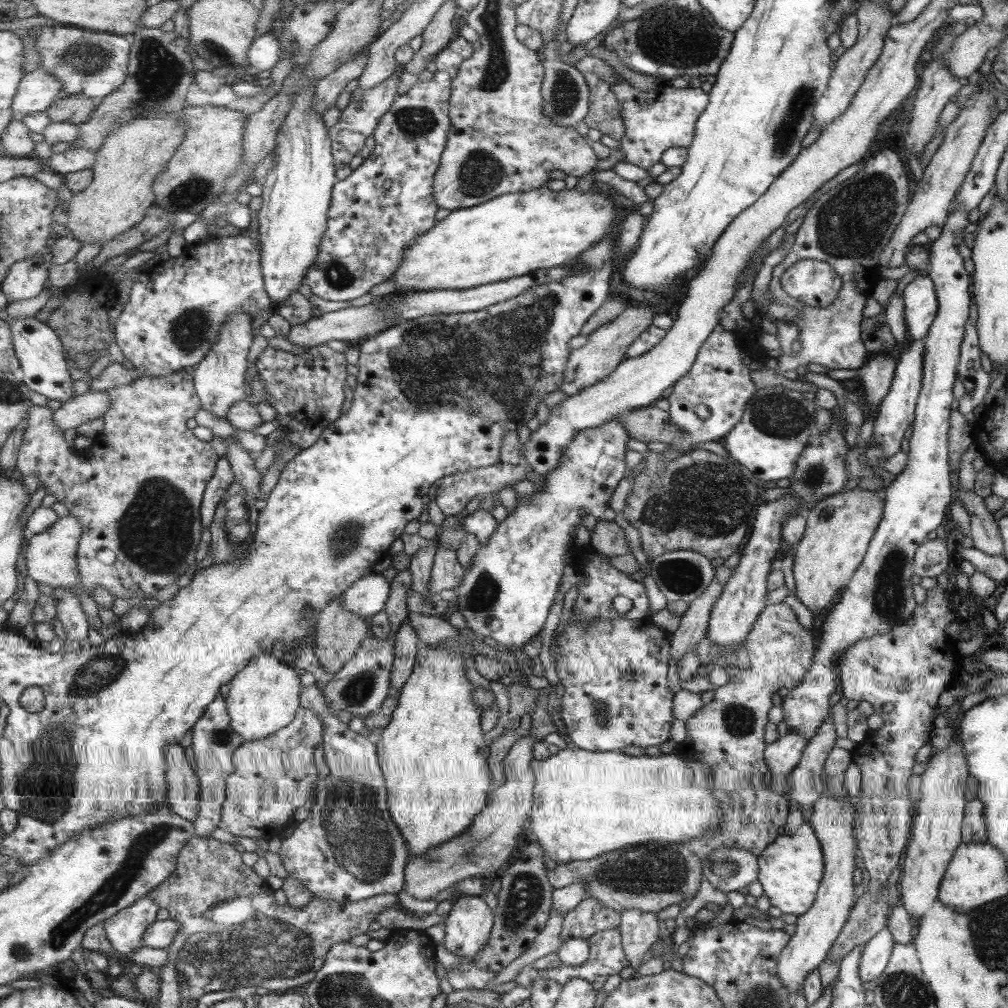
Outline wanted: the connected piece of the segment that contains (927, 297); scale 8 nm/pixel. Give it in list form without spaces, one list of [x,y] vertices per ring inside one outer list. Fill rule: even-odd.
[[[926,275],[913,278],[902,290],[904,321],[911,340],[923,339],[936,318],[939,302],[932,279]]]

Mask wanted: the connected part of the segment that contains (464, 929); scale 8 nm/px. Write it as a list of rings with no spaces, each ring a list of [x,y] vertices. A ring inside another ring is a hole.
[[[460,896],[445,920],[446,938],[443,945],[455,956],[473,960],[485,948],[491,934],[493,914],[479,896]]]

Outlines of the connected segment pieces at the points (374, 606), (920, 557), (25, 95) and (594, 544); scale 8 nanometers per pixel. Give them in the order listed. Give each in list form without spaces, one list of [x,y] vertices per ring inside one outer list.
[[[380,573],[365,575],[344,591],[344,607],[367,619],[385,611],[392,593],[391,583]]]
[[[925,540],[912,558],[912,574],[933,578],[942,573],[952,561],[943,540]]]
[[[43,68],[36,69],[27,73],[21,81],[13,103],[14,118],[23,120],[26,114],[45,112],[55,101],[67,96],[62,80],[57,75]]]
[[[597,518],[590,538],[589,546],[606,558],[629,553],[623,530],[613,520],[605,521]]]

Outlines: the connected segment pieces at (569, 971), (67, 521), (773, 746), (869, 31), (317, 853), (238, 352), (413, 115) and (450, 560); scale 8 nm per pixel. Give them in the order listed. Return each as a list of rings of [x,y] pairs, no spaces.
[[[616,928],[602,930],[601,932],[595,933],[593,937],[589,937],[587,943],[589,948],[588,958],[587,961],[585,961],[581,966],[557,966],[535,970],[531,975],[531,983],[533,983],[533,975],[535,975],[535,973],[536,976],[550,978],[553,982],[558,982],[561,986],[563,986],[568,980],[582,978],[591,985],[591,990],[594,990],[596,993],[603,988],[603,982],[605,982],[607,976],[611,976],[611,974],[617,974],[621,968],[628,966],[628,960],[625,959],[625,954],[620,943],[620,931]]]
[[[69,512],[67,516],[61,517],[47,532],[37,534],[29,539],[25,552],[25,564],[27,575],[32,576],[37,582],[44,582],[53,589],[65,588],[75,590],[79,596],[85,614],[87,614],[90,624],[96,630],[103,628],[103,620],[99,616],[99,603],[94,597],[89,596],[82,590],[80,574],[77,570],[78,548],[81,537],[84,534],[81,528],[80,518]]]
[[[787,728],[785,735],[778,736],[765,747],[765,762],[772,772],[771,789],[776,793],[783,794],[783,790],[789,788],[785,774],[791,773],[796,768],[807,744],[808,740],[801,733]]]
[[[863,1],[857,9],[858,33],[856,41],[849,46],[843,54],[836,57],[835,68],[829,77],[827,88],[821,93],[821,98],[816,100],[812,110],[812,123],[821,128],[833,122],[849,106],[853,95],[857,92],[859,85],[864,81],[867,71],[877,61],[884,43],[886,32],[893,26],[892,14],[885,3],[869,3]]]
[[[316,683],[302,688],[301,702],[309,707],[324,724],[321,755],[330,773],[317,782],[316,803],[307,818],[297,823],[295,831],[281,839],[278,856],[281,857],[288,875],[301,882],[311,893],[325,901],[345,904],[365,901],[379,895],[399,894],[405,890],[405,867],[412,850],[408,840],[394,821],[389,806],[389,789],[380,763],[378,746],[363,732],[354,732],[341,720]]]
[[[240,310],[232,314],[224,329],[221,331],[220,340],[213,347],[203,362],[200,362],[192,373],[196,382],[196,390],[200,395],[202,408],[215,414],[221,419],[228,419],[227,414],[237,405],[237,402],[245,401],[245,382],[247,382],[247,368],[249,368],[249,348],[253,344],[253,328],[251,328],[252,316],[246,310]]]
[[[458,37],[435,56],[437,72],[433,77],[427,81],[418,81],[405,94],[398,95],[395,104],[380,120],[373,134],[377,144],[372,156],[334,186],[328,232],[321,241],[320,256],[306,277],[305,283],[311,288],[312,294],[335,302],[355,300],[369,294],[377,284],[392,280],[406,257],[406,250],[438,223],[437,212],[440,208],[433,198],[434,184],[445,149],[448,148],[449,133],[452,132],[452,84],[459,74],[461,64],[471,58],[473,52],[473,44]]]
[[[438,547],[432,577],[428,584],[428,596],[434,602],[439,598],[437,595],[439,592],[443,592],[443,590],[456,590],[456,588],[463,584],[465,575],[466,570],[459,564],[455,549]]]

